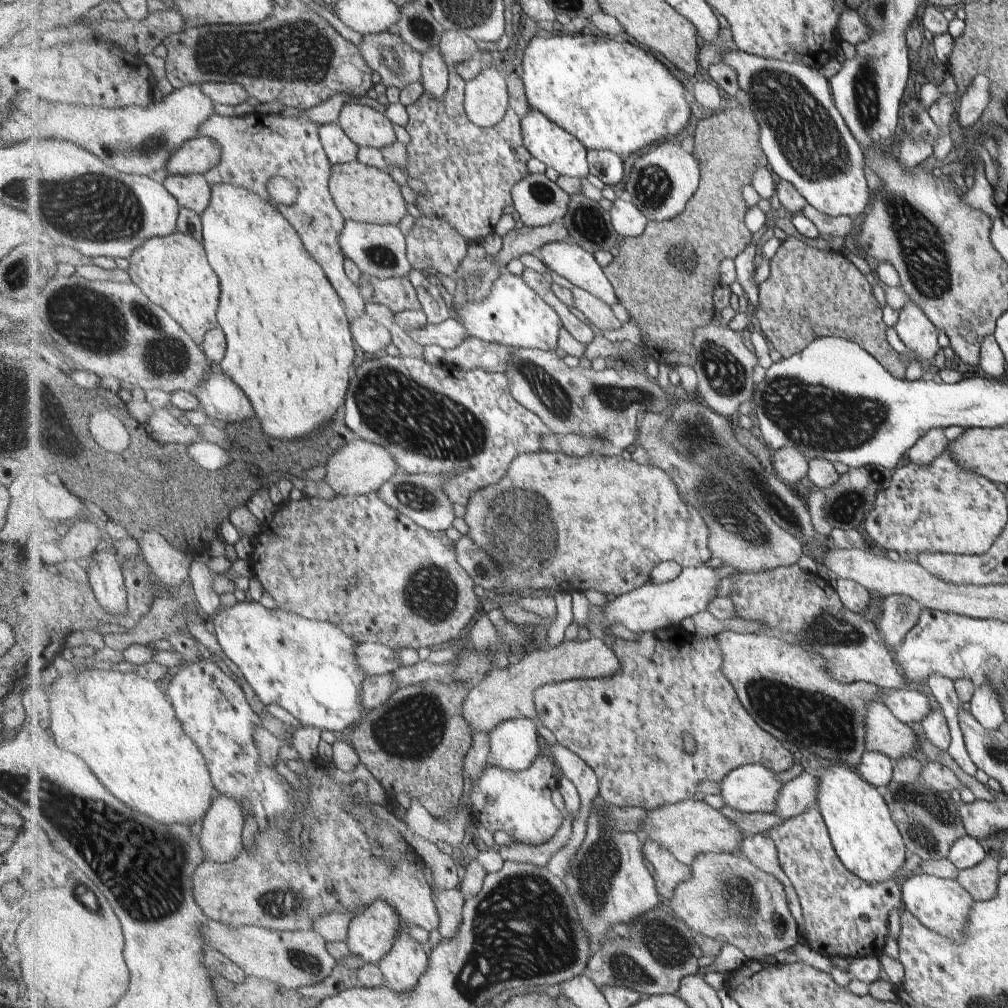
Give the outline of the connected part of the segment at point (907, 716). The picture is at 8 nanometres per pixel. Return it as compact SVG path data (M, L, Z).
M906 686L899 689L881 689L880 703L901 723L915 728L931 708L920 692L909 690Z

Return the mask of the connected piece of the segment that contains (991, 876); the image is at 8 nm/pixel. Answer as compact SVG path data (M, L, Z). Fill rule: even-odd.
M987 855L976 866L959 869L955 880L969 892L973 902L990 900L997 893L997 865L995 858Z

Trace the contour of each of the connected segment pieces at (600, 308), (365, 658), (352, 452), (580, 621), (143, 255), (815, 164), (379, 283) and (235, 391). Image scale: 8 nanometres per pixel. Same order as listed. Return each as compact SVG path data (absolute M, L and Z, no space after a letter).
M576 285L571 289L576 308L585 315L590 324L599 331L612 330L620 327L619 320L615 320L611 306L593 296L588 291L578 288Z
M378 643L361 644L355 650L355 657L361 671L367 678L378 675L391 675L401 667L397 662L397 651Z
M362 437L357 441L347 443L336 451L325 467L323 480L335 491L336 495L360 496L375 493L395 474L401 472L395 458L389 450Z
M701 565L700 567L685 567L682 574L672 582L664 584L656 584L650 581L648 584L634 589L632 592L615 597L613 601L606 606L591 606L591 602L587 600L587 596L579 591L574 594L575 623L578 628L589 628L590 620L599 626L610 628L615 624L624 625L629 631L637 634L653 633L662 629L680 626L684 619L690 616L704 612L709 606L709 602L717 595L717 587L721 586L723 579L715 576L715 570Z
M183 231L173 235L155 236L148 239L129 259L127 270L132 283L143 290L143 293L158 306L161 306L196 342L201 346L210 331L218 328L218 309L222 296L220 277L208 262L208 254L203 242L199 242Z
M739 48L725 54L722 62L736 70L739 86L753 101L753 112L760 125L761 147L780 179L791 182L808 201L808 205L815 206L828 216L846 215L853 220L865 216L873 194L865 180L865 165L868 166L865 152L836 108L829 79L823 78L821 72L814 67L749 55Z
M409 275L388 280L362 276L362 281L367 281L373 286L373 296L368 300L369 302L383 304L393 313L403 310L423 310L416 286L412 284Z
M223 371L209 373L200 386L195 396L199 396L199 408L211 419L238 423L255 416L251 400Z

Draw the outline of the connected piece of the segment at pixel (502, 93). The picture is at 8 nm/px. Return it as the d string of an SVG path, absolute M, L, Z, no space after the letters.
M485 66L479 76L466 82L464 108L476 126L498 126L510 110L507 73L495 66Z

